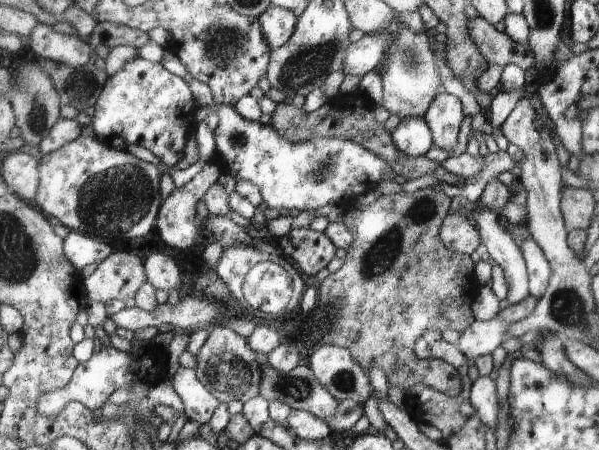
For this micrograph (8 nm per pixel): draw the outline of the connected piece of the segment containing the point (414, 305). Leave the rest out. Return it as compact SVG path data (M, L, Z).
M426 187L412 193L384 194L365 207L349 204L343 220L352 230L354 243L348 248L341 268L334 274L329 273L317 289L318 303L329 305L332 315L336 316L322 343L350 350L367 374L373 368L379 368L387 377L389 386L401 388L404 394L419 383L453 397L462 391L462 380L454 366L436 360L422 360L414 352L416 341L428 330L449 328L462 333L473 322L469 304L479 288L473 274L473 260L470 256L453 252L440 238L444 218L451 214L451 200L445 193Z

